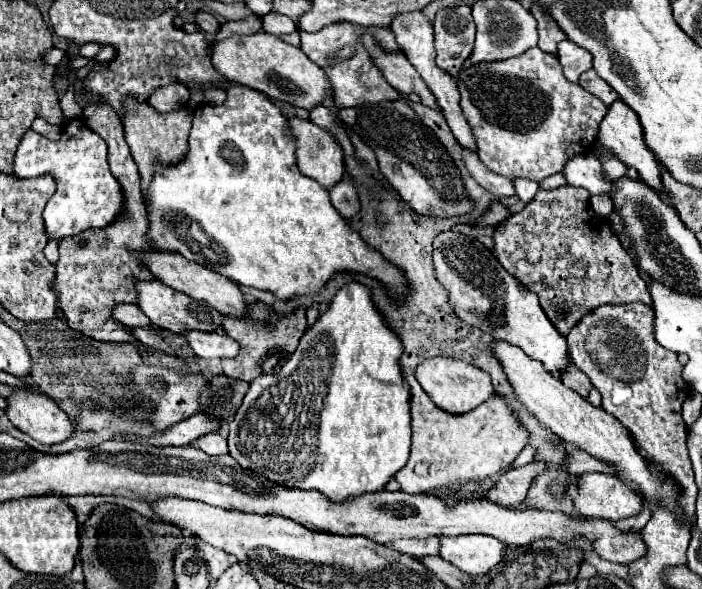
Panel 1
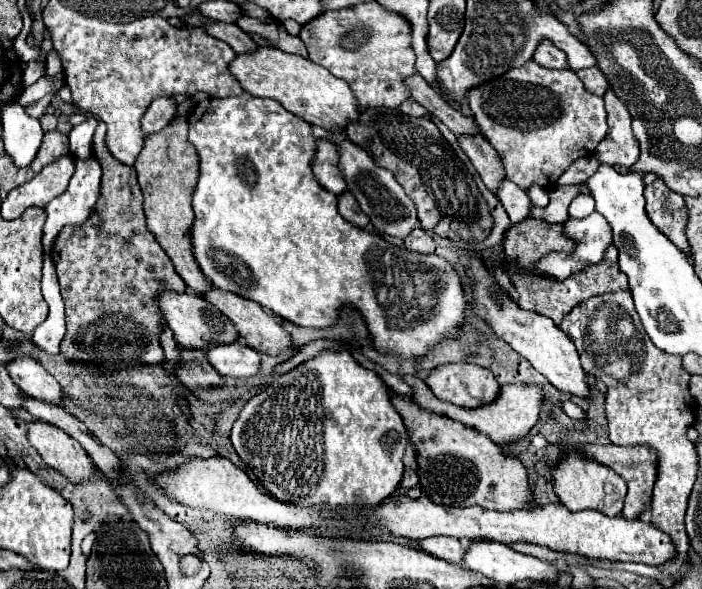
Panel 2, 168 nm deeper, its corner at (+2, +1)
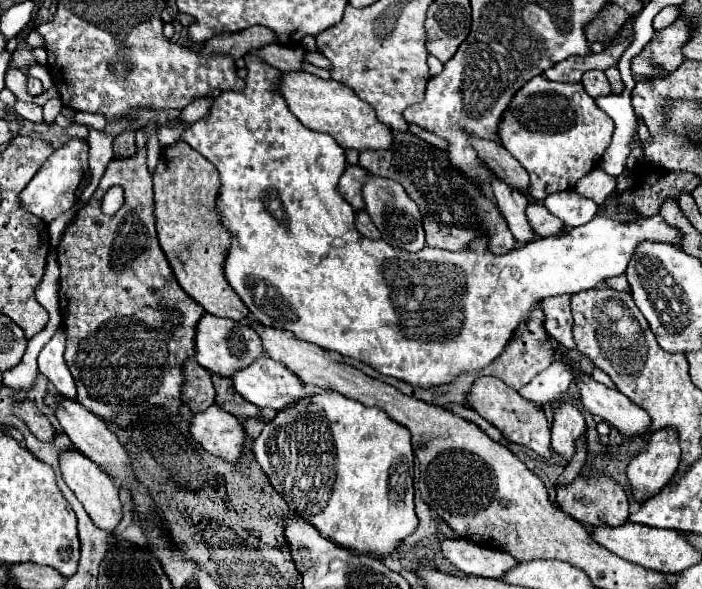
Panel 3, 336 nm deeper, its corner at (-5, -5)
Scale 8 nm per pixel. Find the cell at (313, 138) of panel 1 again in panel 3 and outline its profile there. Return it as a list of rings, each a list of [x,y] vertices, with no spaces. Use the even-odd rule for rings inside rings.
[[[347,165],[345,173],[341,175],[339,179],[339,185],[337,185],[337,191],[341,193],[341,197],[355,209],[363,209],[365,203],[363,203],[363,197],[361,197],[361,183],[363,183],[363,177],[367,175],[367,171],[359,165]]]

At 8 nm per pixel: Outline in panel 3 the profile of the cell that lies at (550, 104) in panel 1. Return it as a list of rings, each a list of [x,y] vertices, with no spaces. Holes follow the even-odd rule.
[[[543,75],[533,77],[527,81],[511,99],[509,107],[505,109],[501,123],[499,123],[499,137],[501,145],[525,167],[529,173],[529,195],[535,201],[543,201],[551,193],[569,191],[575,187],[575,183],[589,173],[593,167],[599,165],[601,155],[611,145],[611,137],[615,131],[613,119],[601,111],[595,103],[595,99],[585,91],[581,83],[559,83],[549,81]]]

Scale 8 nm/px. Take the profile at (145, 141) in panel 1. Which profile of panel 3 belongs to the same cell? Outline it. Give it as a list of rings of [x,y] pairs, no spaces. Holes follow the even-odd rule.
[[[183,141],[164,148],[160,162],[153,173],[155,227],[159,245],[179,285],[205,311],[217,317],[243,321],[249,311],[223,277],[223,259],[229,249],[231,237],[215,211],[215,197],[219,189],[217,169],[209,159],[205,159]]]

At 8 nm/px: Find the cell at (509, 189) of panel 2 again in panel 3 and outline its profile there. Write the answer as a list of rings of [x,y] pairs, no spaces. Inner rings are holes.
[[[529,201],[527,209],[525,209],[525,215],[529,219],[529,225],[533,229],[533,233],[541,235],[541,237],[549,237],[549,235],[557,235],[563,231],[563,223],[561,219],[557,219],[555,215],[551,215],[543,203],[539,201]]]

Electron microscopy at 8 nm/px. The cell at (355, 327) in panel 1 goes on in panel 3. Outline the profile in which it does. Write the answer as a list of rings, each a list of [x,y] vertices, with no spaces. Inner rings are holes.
[[[325,389],[313,397],[299,399],[281,409],[275,419],[267,421],[259,437],[251,441],[251,453],[289,505],[289,511],[301,515],[301,519],[313,523],[321,535],[343,547],[387,557],[417,527],[413,511],[415,455],[411,433],[377,407],[365,407],[337,391]]]

